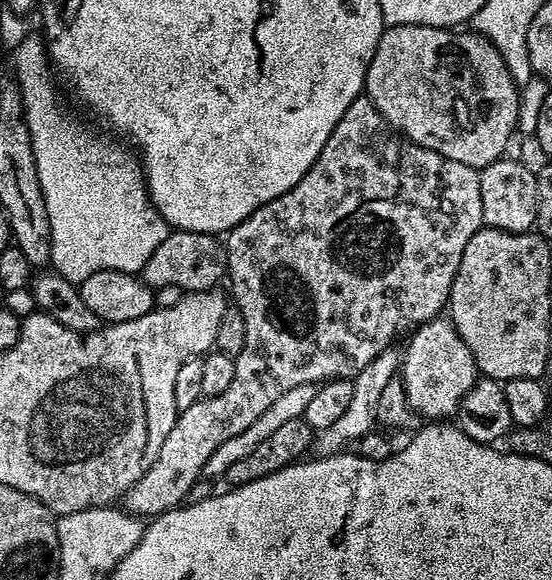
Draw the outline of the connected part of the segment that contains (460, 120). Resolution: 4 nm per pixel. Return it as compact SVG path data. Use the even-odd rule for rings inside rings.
M427 25L386 26L379 37L379 45L375 49L375 57L371 57L371 65L365 74L364 94L375 105L377 112L394 131L400 133L410 143L417 143L423 149L431 149L443 157L451 157L451 161L459 161L468 167L485 168L506 154L505 146L513 135L513 126L517 123L517 92L519 87L513 82L511 73L504 63L503 56L497 52L495 45L489 43L484 36L469 29L450 29L448 27L428 27Z

